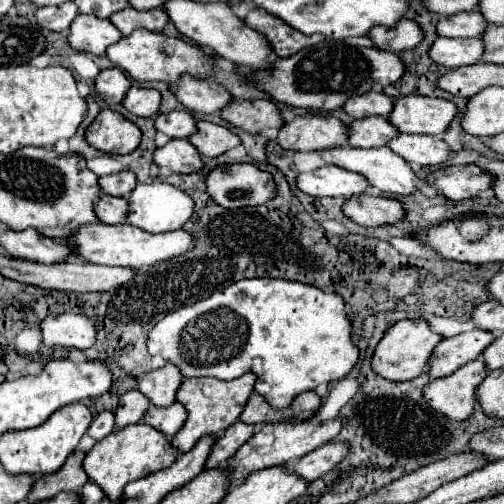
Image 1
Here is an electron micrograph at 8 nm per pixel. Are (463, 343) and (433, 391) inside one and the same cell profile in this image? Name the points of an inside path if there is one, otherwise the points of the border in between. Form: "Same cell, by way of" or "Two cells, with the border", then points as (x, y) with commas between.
Two cells, with the border (431, 379), (449, 376), (458, 368), (464, 366), (464, 364), (480, 358)

